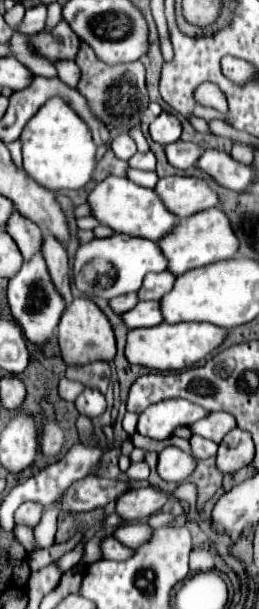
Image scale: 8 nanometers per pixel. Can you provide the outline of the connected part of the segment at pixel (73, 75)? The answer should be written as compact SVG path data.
M64 61L64 63L56 63L54 65L56 71L58 71L58 77L70 85L70 87L76 87L76 83L80 81L80 69L74 61Z

